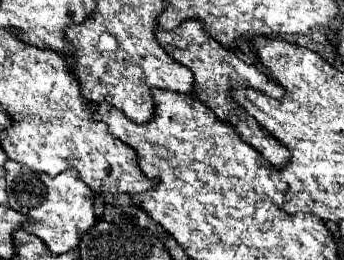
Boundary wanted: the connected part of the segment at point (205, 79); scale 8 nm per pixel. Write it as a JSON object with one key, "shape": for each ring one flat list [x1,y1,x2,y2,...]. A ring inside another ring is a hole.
{"shape":[[185,21,185,25,181,25,175,31,165,31,159,29,157,31,157,39,161,43,163,49,167,49,167,53,179,61,181,65,189,67,193,71,195,77,195,95,197,99,201,99,211,111,215,111,215,115,221,121,229,121,231,125,235,125,237,133,249,143,253,145,273,167,281,169,283,165,289,165,291,157,289,157,289,149,283,147,269,131,261,129,261,125,255,121,255,117,251,117,237,101,233,101,233,91,235,89,257,89,261,93,265,93,267,97,275,97,281,99,285,95,285,89,277,83,273,83,263,71,259,71,253,65,243,63,233,51,225,49,221,43,217,43,207,31,203,31,203,25,199,21]]}

